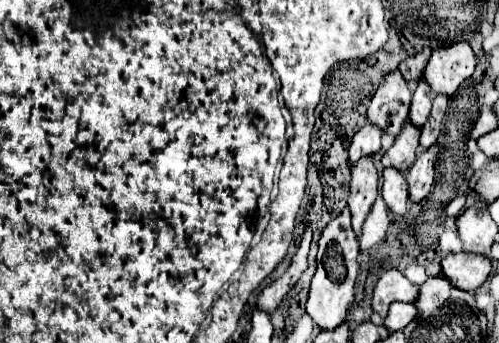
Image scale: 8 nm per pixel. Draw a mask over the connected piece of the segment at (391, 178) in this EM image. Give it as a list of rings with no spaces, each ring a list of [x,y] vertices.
[[[391,167],[383,169],[381,197],[395,217],[405,215],[405,211],[409,207],[409,193],[407,193],[407,181],[405,181],[403,173],[399,173]]]

